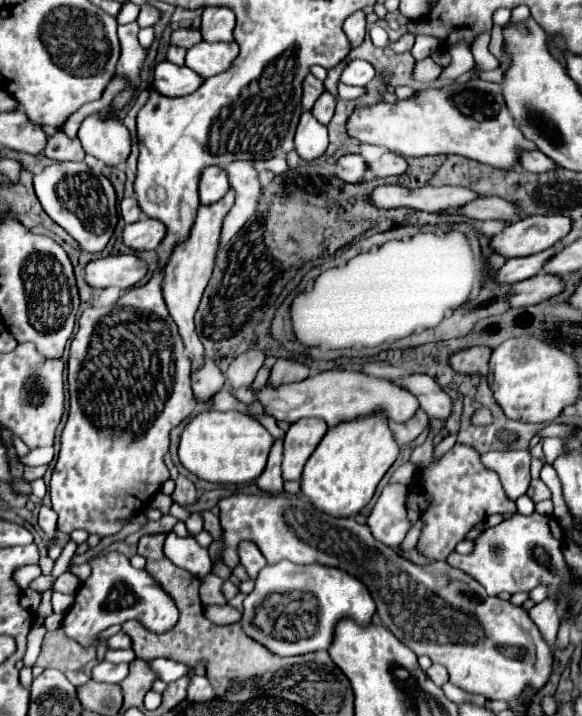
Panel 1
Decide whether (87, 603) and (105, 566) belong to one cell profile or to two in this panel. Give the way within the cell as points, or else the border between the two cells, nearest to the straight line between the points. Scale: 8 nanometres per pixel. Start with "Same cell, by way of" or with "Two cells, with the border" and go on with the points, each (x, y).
Same cell, by way of (111, 575)

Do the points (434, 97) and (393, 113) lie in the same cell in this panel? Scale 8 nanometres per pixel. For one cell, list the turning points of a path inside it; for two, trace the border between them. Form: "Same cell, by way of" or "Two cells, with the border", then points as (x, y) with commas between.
Same cell, by way of (417, 120)

